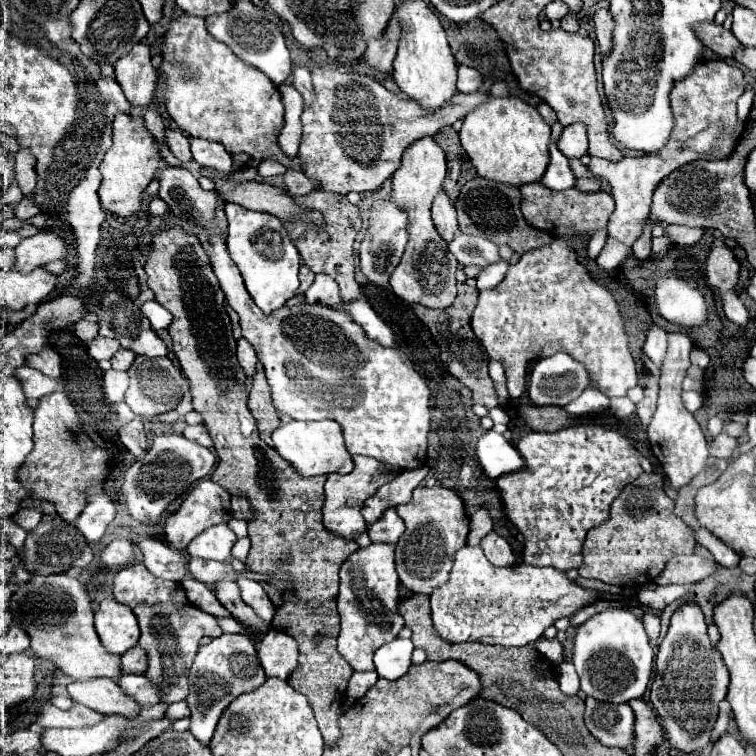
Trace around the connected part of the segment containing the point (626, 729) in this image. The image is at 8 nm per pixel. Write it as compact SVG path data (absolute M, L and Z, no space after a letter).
M587 697L585 725L595 739L605 747L619 747L633 753L635 745L635 715L633 709L623 705L613 705Z

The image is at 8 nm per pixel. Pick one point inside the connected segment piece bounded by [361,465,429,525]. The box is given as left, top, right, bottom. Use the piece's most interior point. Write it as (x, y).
(398, 492)

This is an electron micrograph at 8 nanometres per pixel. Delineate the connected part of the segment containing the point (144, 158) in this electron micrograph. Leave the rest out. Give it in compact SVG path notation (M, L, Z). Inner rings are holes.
M119 113L113 121L113 147L105 153L99 167L103 175L103 181L99 187L101 207L121 217L129 217L137 213L141 209L143 191L155 177L155 169L159 169L161 165L163 165L161 153L155 145L153 135L145 129L143 117L133 119L131 115Z

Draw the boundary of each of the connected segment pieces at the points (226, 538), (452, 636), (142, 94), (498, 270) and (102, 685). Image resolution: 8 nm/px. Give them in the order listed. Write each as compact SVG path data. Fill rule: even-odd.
M223 523L199 533L199 537L195 537L187 547L187 553L191 557L227 561L231 557L231 547L235 541L237 535L227 527L227 523Z
M465 545L455 553L449 581L431 593L433 627L449 643L489 643L489 645L529 645L559 617L569 617L579 609L599 601L595 591L581 589L555 567L535 567L517 563L495 567L487 561L479 545Z
M143 43L133 45L131 53L115 63L115 79L131 105L149 105L157 87L157 71L151 65L149 47Z
M505 259L495 261L495 265L483 267L477 277L477 289L483 291L483 289L493 289L495 285L499 285L507 273L507 267L509 267L509 263Z
M95 677L87 681L71 681L67 685L67 691L75 703L87 705L89 709L99 711L103 715L119 713L125 717L133 717L141 709L131 697L123 695L123 691L113 679L105 679L105 677Z

